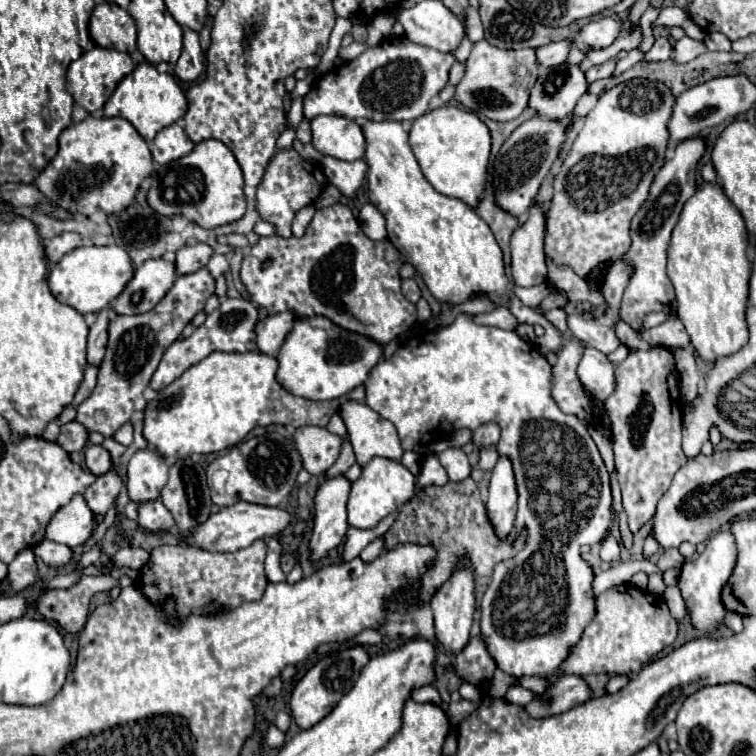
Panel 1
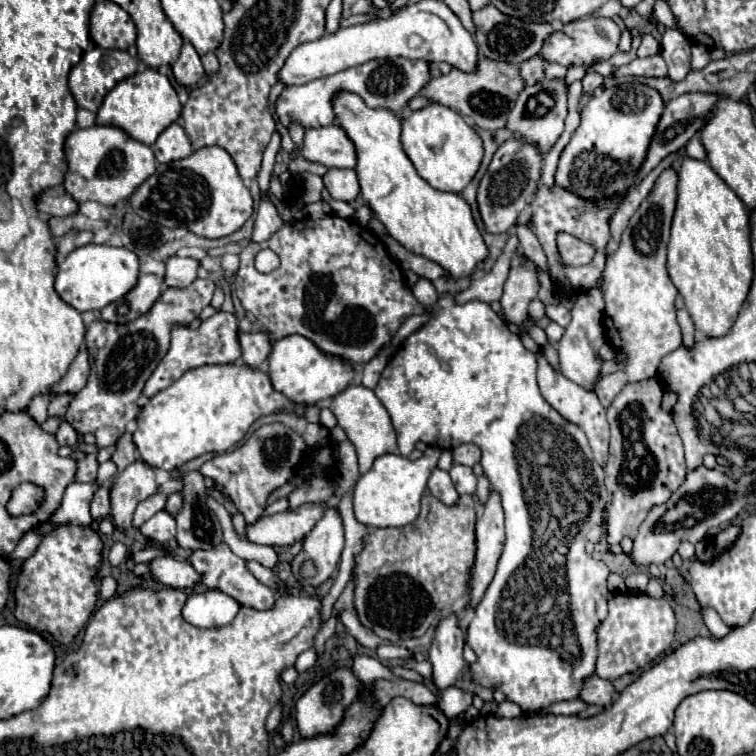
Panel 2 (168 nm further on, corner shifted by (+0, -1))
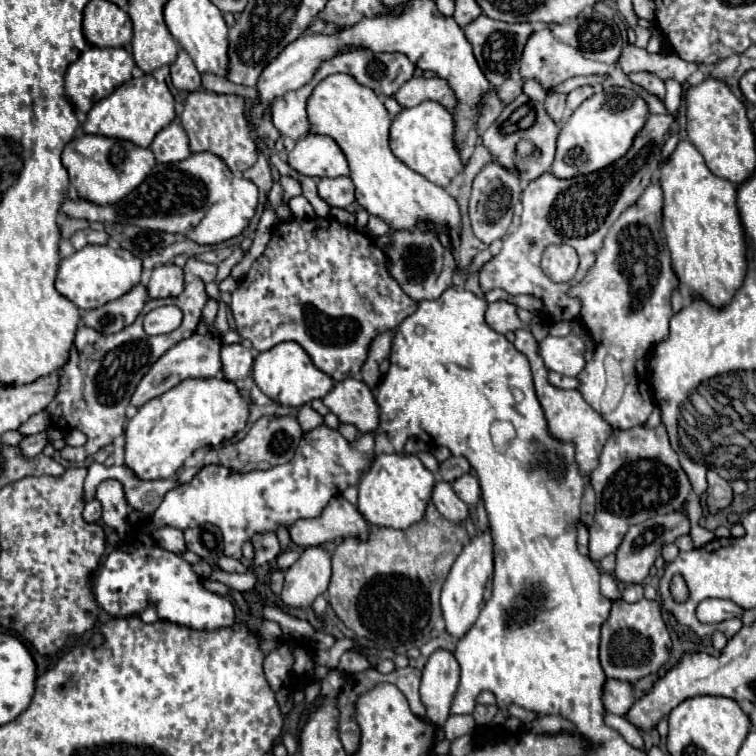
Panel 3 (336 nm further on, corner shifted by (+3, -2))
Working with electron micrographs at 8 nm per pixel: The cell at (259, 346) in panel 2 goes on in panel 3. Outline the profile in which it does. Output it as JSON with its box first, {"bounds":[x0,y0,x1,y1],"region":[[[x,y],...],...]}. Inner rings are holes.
{"bounds":[220,345,254,383],"region":[[[224,345],[220,351],[220,361],[222,361],[224,379],[236,383],[238,379],[242,381],[246,375],[250,375],[254,355],[250,349],[242,345]]]}

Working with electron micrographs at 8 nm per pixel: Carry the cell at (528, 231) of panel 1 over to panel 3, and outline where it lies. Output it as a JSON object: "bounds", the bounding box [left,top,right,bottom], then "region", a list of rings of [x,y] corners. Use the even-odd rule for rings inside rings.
{"bounds":[486,301,522,333],"region":[[[498,301],[498,303],[490,303],[486,309],[486,323],[490,329],[494,329],[496,333],[508,333],[508,331],[516,331],[522,327],[518,315],[516,315],[516,307],[506,303],[506,301]]]}

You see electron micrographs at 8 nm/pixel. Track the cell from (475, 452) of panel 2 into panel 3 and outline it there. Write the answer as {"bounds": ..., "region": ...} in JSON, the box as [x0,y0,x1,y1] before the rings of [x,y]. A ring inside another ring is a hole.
{"bounds":[440,457,470,483],"region":[[[450,457],[448,461],[440,463],[440,477],[444,481],[448,481],[448,483],[456,481],[458,477],[466,475],[468,471],[470,471],[470,465],[468,465],[468,461],[464,457]]]}

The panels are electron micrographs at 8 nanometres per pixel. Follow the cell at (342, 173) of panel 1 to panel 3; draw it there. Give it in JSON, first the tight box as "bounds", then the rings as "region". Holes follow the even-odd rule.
{"bounds":[318,177,354,209],"region":[[[336,177],[336,179],[320,179],[318,195],[330,207],[346,209],[354,201],[354,183],[350,177]]]}

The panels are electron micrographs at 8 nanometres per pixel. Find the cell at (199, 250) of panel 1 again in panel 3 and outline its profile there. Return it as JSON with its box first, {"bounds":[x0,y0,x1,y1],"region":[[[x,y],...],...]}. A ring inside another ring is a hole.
{"bounds":[146,265,184,299],"region":[[[178,265],[156,267],[152,277],[150,277],[150,283],[146,285],[146,289],[148,289],[148,297],[152,297],[152,299],[180,295],[182,289],[184,289],[182,269]]]}

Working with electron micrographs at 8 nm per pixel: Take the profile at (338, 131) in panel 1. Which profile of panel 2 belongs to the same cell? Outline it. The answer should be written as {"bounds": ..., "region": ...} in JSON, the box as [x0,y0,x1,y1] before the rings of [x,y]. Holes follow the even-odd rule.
{"bounds":[301,124,357,168],"region":[[[337,124],[309,128],[301,152],[307,160],[319,162],[327,168],[355,168],[357,164],[355,144]]]}

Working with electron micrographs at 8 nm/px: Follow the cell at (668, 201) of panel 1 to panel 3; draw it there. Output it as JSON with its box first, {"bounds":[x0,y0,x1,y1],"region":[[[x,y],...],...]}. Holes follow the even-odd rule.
{"bounds":[568,183,678,429],"region":[[[652,183],[644,195],[610,227],[596,263],[588,269],[586,277],[568,289],[568,295],[582,303],[580,321],[596,345],[592,361],[588,361],[576,377],[580,381],[578,391],[594,411],[602,413],[600,401],[608,385],[608,359],[614,359],[622,369],[622,399],[612,413],[602,415],[614,429],[632,429],[642,425],[654,407],[648,387],[646,355],[658,341],[662,341],[662,337],[666,337],[666,321],[672,317],[670,295],[678,287],[678,279],[670,265],[670,251],[660,231],[662,189],[658,183]]]}

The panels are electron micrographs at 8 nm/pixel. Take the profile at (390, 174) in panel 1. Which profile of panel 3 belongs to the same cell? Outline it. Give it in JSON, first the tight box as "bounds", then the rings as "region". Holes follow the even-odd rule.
{"bounds":[306,73,460,245],"region":[[[344,73],[328,75],[314,87],[312,95],[308,97],[306,113],[308,113],[310,131],[316,135],[332,137],[338,143],[338,147],[342,149],[342,153],[346,155],[348,165],[350,165],[350,179],[356,187],[356,201],[370,215],[382,217],[392,229],[414,229],[414,225],[418,221],[432,221],[436,225],[436,229],[440,231],[440,241],[444,245],[450,245],[450,239],[458,239],[458,225],[460,225],[458,203],[440,185],[430,183],[424,175],[412,171],[400,159],[394,157],[394,153],[390,151],[390,145],[388,145],[388,131],[390,131],[392,119],[390,119],[382,99],[372,89],[360,85],[352,75],[344,75]],[[442,223],[448,223],[450,237],[446,237],[442,233]]]}

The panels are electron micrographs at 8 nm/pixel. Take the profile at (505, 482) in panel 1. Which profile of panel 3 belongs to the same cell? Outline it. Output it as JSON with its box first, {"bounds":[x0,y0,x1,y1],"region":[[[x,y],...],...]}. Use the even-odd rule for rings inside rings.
{"bounds":[440,531,494,639],"region":[[[484,531],[478,537],[474,537],[464,551],[458,555],[454,561],[444,587],[440,595],[440,605],[442,605],[442,617],[446,621],[446,633],[452,635],[454,639],[462,639],[466,631],[474,625],[482,605],[490,599],[490,589],[492,589],[492,571],[494,571],[494,555],[490,553],[490,533]]]}

